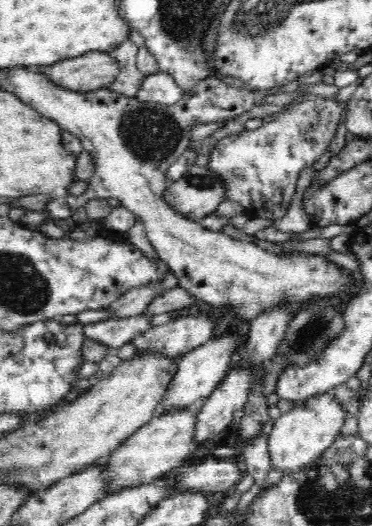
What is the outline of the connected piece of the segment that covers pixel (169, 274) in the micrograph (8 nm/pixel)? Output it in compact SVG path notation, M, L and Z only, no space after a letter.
M169 270L154 283L130 288L118 297L115 302L112 302L106 310L108 310L109 316L115 316L115 318L144 314L152 300L155 300L155 296L175 288L178 284L179 279L173 271Z

